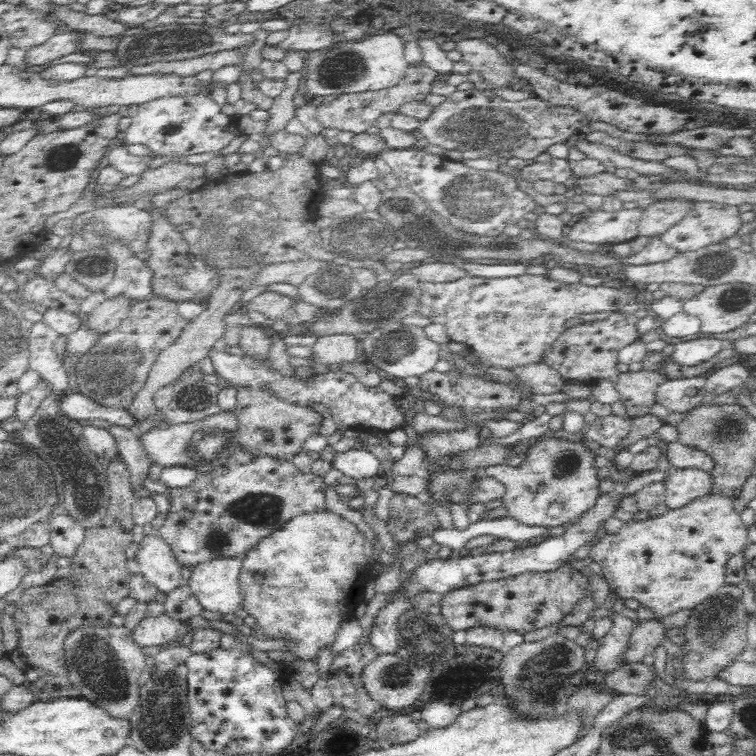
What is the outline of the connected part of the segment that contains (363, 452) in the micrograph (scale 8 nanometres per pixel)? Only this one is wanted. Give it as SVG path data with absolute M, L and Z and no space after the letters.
M360 443L348 452L338 453L333 463L334 468L338 468L354 482L380 475L382 471L378 458Z

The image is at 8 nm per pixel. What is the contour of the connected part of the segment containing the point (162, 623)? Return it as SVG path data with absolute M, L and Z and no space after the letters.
M164 612L157 617L144 617L131 634L141 647L166 645L180 634L180 626L182 626L180 619L168 616Z

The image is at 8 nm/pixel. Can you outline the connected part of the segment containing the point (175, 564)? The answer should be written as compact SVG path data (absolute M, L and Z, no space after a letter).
M157 531L144 536L135 558L138 559L140 573L162 594L168 595L180 586L182 565Z

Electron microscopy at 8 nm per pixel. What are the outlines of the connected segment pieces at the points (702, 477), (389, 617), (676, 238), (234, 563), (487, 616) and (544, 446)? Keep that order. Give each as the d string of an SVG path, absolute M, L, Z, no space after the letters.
M673 468L664 482L664 500L668 510L684 508L696 498L712 493L714 485L710 473L695 468Z
M402 593L396 597L392 595L390 602L384 606L372 626L369 641L376 645L382 654L398 653L399 630L397 629L397 616L410 608L411 604L406 599L408 594Z
M656 196L651 197L654 203L660 201L671 202L677 201L688 205L686 216L678 220L667 232L661 235L661 240L670 247L676 248L677 251L698 250L709 245L722 243L731 238L741 228L743 220L742 212L738 206L722 204L718 202L703 202L702 200L693 200L690 197L682 196Z
M241 557L216 558L193 566L189 577L190 590L202 610L216 614L241 614L243 600L238 582Z
M564 564L555 571L526 572L445 592L439 602L440 612L453 631L488 623L502 630L516 630L523 635L525 632L548 626L568 614L586 597L588 585L588 577L583 576L581 570Z
M550 438L541 442L534 442L525 454L526 460L510 465L490 465L484 468L486 477L492 477L506 484L506 496L498 504L508 508L508 515L520 521L526 526L541 526L542 528L554 528L554 526L566 526L568 521L582 514L590 508L601 493L598 491L600 480L597 478L594 467L594 452L582 442L568 441L558 438Z

